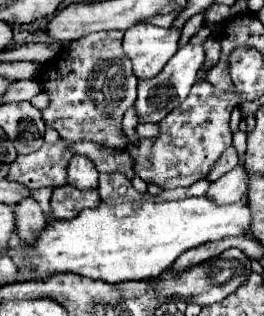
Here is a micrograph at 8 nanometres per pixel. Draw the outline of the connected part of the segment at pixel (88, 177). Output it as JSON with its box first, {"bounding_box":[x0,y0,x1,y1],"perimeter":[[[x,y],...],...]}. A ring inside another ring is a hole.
{"bounding_box":[67,154,99,190],"perimeter":[[[75,154],[69,160],[69,164],[67,164],[67,184],[75,186],[79,190],[87,190],[91,186],[97,186],[97,178],[99,178],[99,172],[95,170],[95,166],[87,158]]]}

